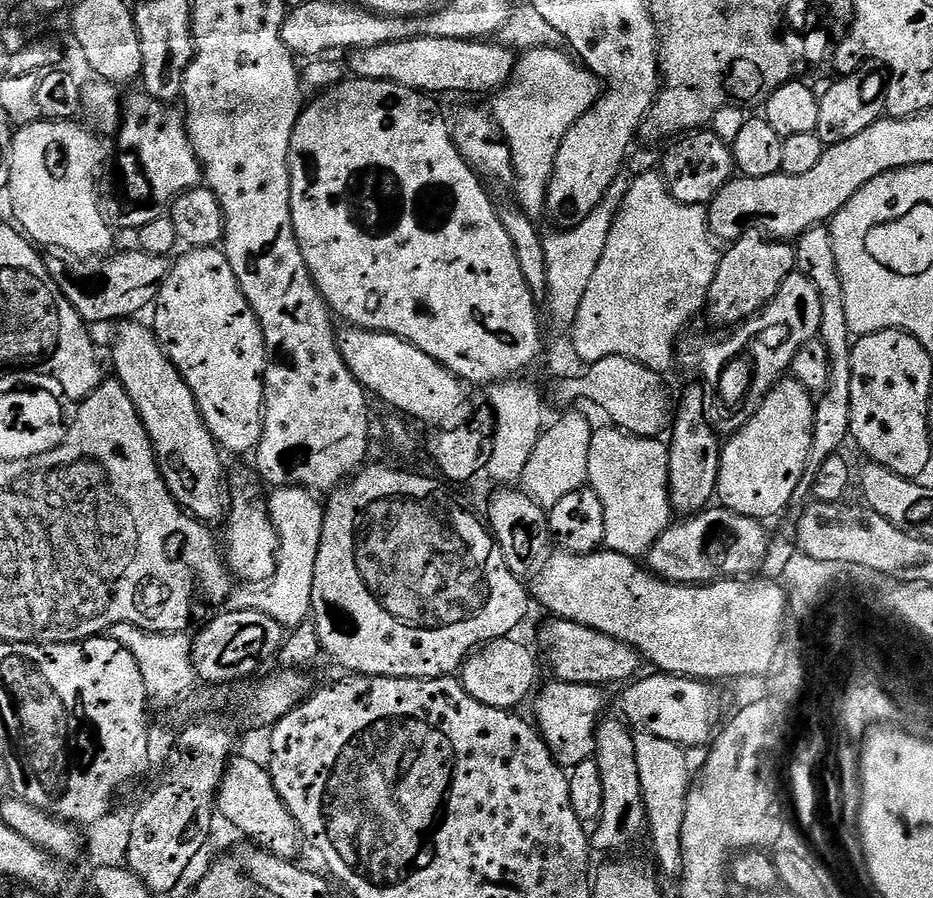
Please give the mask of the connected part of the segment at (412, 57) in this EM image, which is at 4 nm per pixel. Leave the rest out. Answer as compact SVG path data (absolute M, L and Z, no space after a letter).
M415 36L412 40L395 40L373 48L353 51L352 68L361 80L393 80L416 92L489 92L495 93L507 84L518 59L513 49L499 42L455 40Z

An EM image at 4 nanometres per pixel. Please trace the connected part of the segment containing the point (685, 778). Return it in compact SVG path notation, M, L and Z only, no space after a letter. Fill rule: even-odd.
M647 730L635 733L638 774L644 791L644 805L648 811L650 840L656 850L656 860L668 876L679 877L682 866L682 818L686 818L686 798L694 783L694 776L688 773L688 756L681 745L666 742L666 738L654 738Z

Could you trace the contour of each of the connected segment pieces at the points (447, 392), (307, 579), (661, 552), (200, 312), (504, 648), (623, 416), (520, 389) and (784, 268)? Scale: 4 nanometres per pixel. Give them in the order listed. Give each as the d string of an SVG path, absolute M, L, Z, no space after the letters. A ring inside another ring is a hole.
M355 326L345 329L338 336L342 358L356 381L375 399L377 396L382 403L405 412L400 413L405 417L413 416L424 424L444 426L449 423L447 420L451 416L459 414L464 404L465 385L449 368L441 366L434 358L430 358L430 354L418 350L418 346L410 341L388 332L369 332L366 328Z
M298 486L273 487L267 493L268 512L272 515L272 524L280 536L280 551L276 557L274 574L263 582L244 582L233 587L232 595L226 604L231 611L254 610L274 618L286 630L291 630L305 623L312 615L312 591L314 590L314 562L318 562L318 546L322 542L325 505L318 501L317 493Z
M710 506L671 523L649 549L646 564L655 575L673 584L699 586L713 583L722 573L734 578L750 576L757 573L754 571L763 564L768 554L765 528L759 520L723 506Z
M219 247L192 248L185 256L175 258L154 301L154 331L170 362L190 386L200 407L202 418L225 453L255 453L264 433L264 370L270 363L264 344L262 326L230 270L230 262Z
M516 639L489 640L483 646L477 647L464 661L458 679L478 702L495 708L516 710L528 695L533 695L537 687L536 656L522 641Z
M622 355L604 358L598 364L589 365L586 371L576 376L572 384L580 384L583 399L600 406L616 428L635 436L652 432L658 438L671 427L674 410L661 373Z
M523 379L502 380L491 385L488 400L492 403L492 412L496 415L496 428L492 437L492 453L488 463L487 475L497 480L497 485L508 486L519 481L522 470L526 470L526 462L538 446L540 433L546 427L544 420L544 404L540 401L540 392L536 388L527 388Z
M750 232L747 236L740 237L729 248L732 249L729 252L725 251L720 257L718 274L714 274L714 282L710 286L706 305L706 316L709 316L716 324L735 326L743 324L757 312L761 312L774 298L774 294L778 294L782 282L791 272L796 271L796 250L791 243L774 240L758 232Z

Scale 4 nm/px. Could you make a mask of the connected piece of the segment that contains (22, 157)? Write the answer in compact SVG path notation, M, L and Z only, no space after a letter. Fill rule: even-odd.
M43 118L36 120L24 128L16 128L12 137L12 153L10 154L10 178L6 195L12 199L12 212L16 215L15 223L19 225L25 236L37 246L45 244L48 248L57 248L60 252L73 252L76 256L98 256L103 257L105 254L113 251L112 232L114 228L106 219L106 212L100 209L100 192L96 189L96 179L100 176L100 167L104 164L104 144L92 132L87 132L82 125L76 124L75 119L70 120L45 120Z

